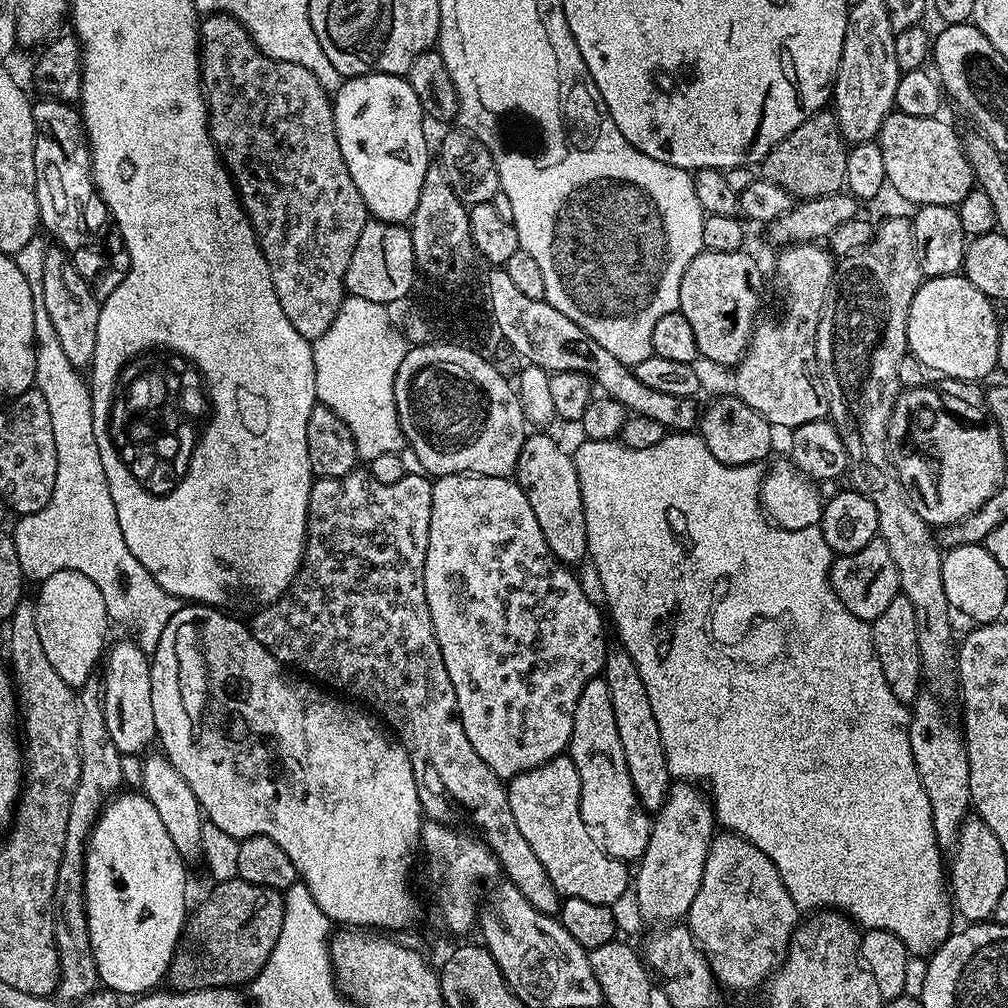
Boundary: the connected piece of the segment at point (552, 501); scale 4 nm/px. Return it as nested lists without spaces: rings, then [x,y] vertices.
[[[536,430],[533,434],[525,435],[524,445],[522,446],[522,454],[518,454],[518,462],[516,463],[516,471],[514,473],[514,479],[521,488],[524,489],[524,493],[528,496],[528,501],[530,502],[530,510],[534,510],[534,518],[538,518],[538,526],[542,526],[542,534],[546,538],[546,542],[550,546],[550,550],[556,556],[557,560],[565,566],[576,566],[576,563],[580,559],[585,559],[588,556],[588,539],[586,538],[586,518],[584,517],[584,507],[582,506],[582,490],[580,489],[580,483],[578,482],[578,470],[574,466],[572,461],[573,453],[571,451],[567,452],[558,441],[552,436],[547,436],[547,431]]]

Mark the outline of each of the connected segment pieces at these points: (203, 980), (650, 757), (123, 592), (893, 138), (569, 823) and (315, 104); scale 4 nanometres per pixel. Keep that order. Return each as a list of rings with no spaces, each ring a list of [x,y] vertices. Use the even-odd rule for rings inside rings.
[[[224,878],[212,888],[212,893],[196,908],[196,913],[187,917],[182,933],[183,943],[176,949],[168,968],[167,983],[175,991],[193,992],[199,988],[227,988],[247,985],[266,966],[278,934],[282,934],[284,898],[275,888],[263,888],[239,878]]]
[[[616,646],[604,657],[602,678],[606,686],[610,686],[610,706],[614,706],[614,722],[618,722],[618,738],[622,741],[622,754],[626,754],[626,770],[630,770],[630,782],[645,812],[655,814],[664,804],[674,777],[668,771],[662,733],[658,730],[654,709],[650,707],[642,674],[638,674],[638,666],[634,666],[634,658],[630,658],[628,651],[623,646]]]
[[[37,234],[33,240],[26,242],[22,250],[14,254],[18,270],[26,274],[26,282],[30,286],[30,298],[34,301],[34,334],[36,335],[36,382],[34,387],[46,398],[46,406],[50,409],[50,430],[54,430],[54,450],[58,458],[58,470],[54,474],[54,490],[50,494],[50,502],[29,516],[20,516],[16,528],[11,529],[14,550],[18,550],[18,562],[22,565],[25,581],[43,582],[50,574],[58,574],[58,570],[74,570],[78,574],[86,574],[94,586],[98,586],[102,598],[106,601],[109,621],[113,625],[125,624],[136,631],[135,643],[140,649],[151,654],[158,646],[158,638],[162,638],[162,630],[166,630],[166,622],[178,614],[182,606],[180,597],[162,590],[156,579],[130,554],[130,546],[126,546],[126,538],[122,538],[122,526],[118,526],[118,514],[114,510],[114,502],[110,499],[110,486],[106,486],[106,470],[102,470],[102,454],[98,454],[98,438],[94,438],[94,418],[92,417],[92,389],[89,381],[80,377],[81,369],[66,358],[66,350],[62,350],[58,342],[58,333],[50,323],[50,314],[46,311],[46,301],[42,287],[42,269],[46,263],[46,250],[49,241]]]
[[[893,110],[882,122],[878,143],[886,165],[886,181],[912,206],[951,204],[959,206],[974,186],[972,167],[964,153],[961,137],[944,118],[914,118]]]
[[[561,754],[548,760],[542,766],[526,770],[522,774],[513,776],[507,781],[508,801],[510,802],[510,814],[514,814],[514,822],[518,822],[518,831],[530,850],[534,850],[538,862],[550,874],[550,882],[554,882],[554,890],[560,892],[564,898],[582,898],[585,902],[598,902],[616,906],[616,903],[624,896],[624,891],[630,888],[630,868],[623,860],[615,860],[610,854],[606,854],[600,847],[599,840],[592,835],[591,830],[582,822],[580,813],[580,779],[576,763],[571,755]]]
[[[208,14],[200,25],[200,47],[202,49],[202,87],[208,106],[208,132],[212,142],[220,153],[235,184],[244,212],[250,218],[253,230],[260,243],[262,254],[266,258],[266,266],[270,266],[270,278],[274,278],[274,294],[278,294],[278,302],[282,306],[286,318],[290,318],[290,326],[298,330],[310,342],[314,342],[330,328],[336,315],[340,313],[340,303],[346,295],[344,291],[344,275],[346,266],[350,266],[350,254],[354,254],[354,246],[358,246],[358,238],[362,238],[362,230],[368,225],[370,213],[362,194],[358,194],[358,186],[354,186],[354,178],[350,178],[350,170],[342,156],[336,137],[336,123],[332,113],[333,97],[325,90],[318,78],[310,74],[302,66],[294,66],[294,62],[282,62],[270,58],[261,52],[252,42],[252,35],[232,16]]]

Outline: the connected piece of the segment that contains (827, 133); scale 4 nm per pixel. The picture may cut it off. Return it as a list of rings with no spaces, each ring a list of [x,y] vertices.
[[[821,110],[806,118],[798,130],[782,138],[782,142],[770,150],[762,162],[762,176],[788,192],[792,198],[813,200],[819,196],[833,196],[845,187],[847,157],[848,148],[840,134],[835,111]]]

